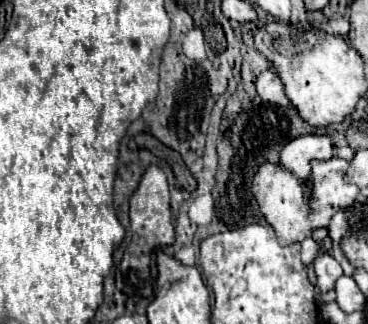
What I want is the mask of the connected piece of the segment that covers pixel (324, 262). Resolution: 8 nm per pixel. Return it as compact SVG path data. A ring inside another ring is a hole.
M321 253L317 255L317 259L313 261L313 267L315 267L315 273L317 273L317 287L327 293L329 289L335 287L335 281L343 275L343 269L341 265L327 253Z

